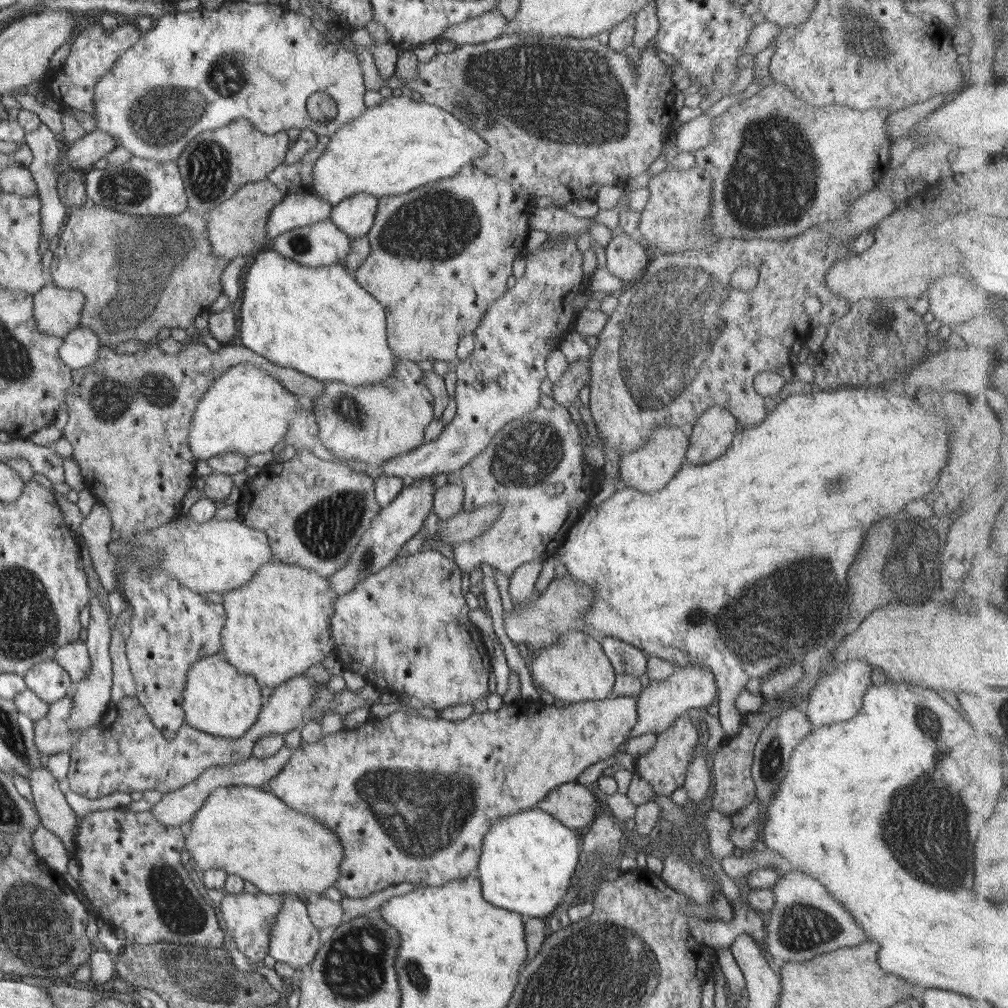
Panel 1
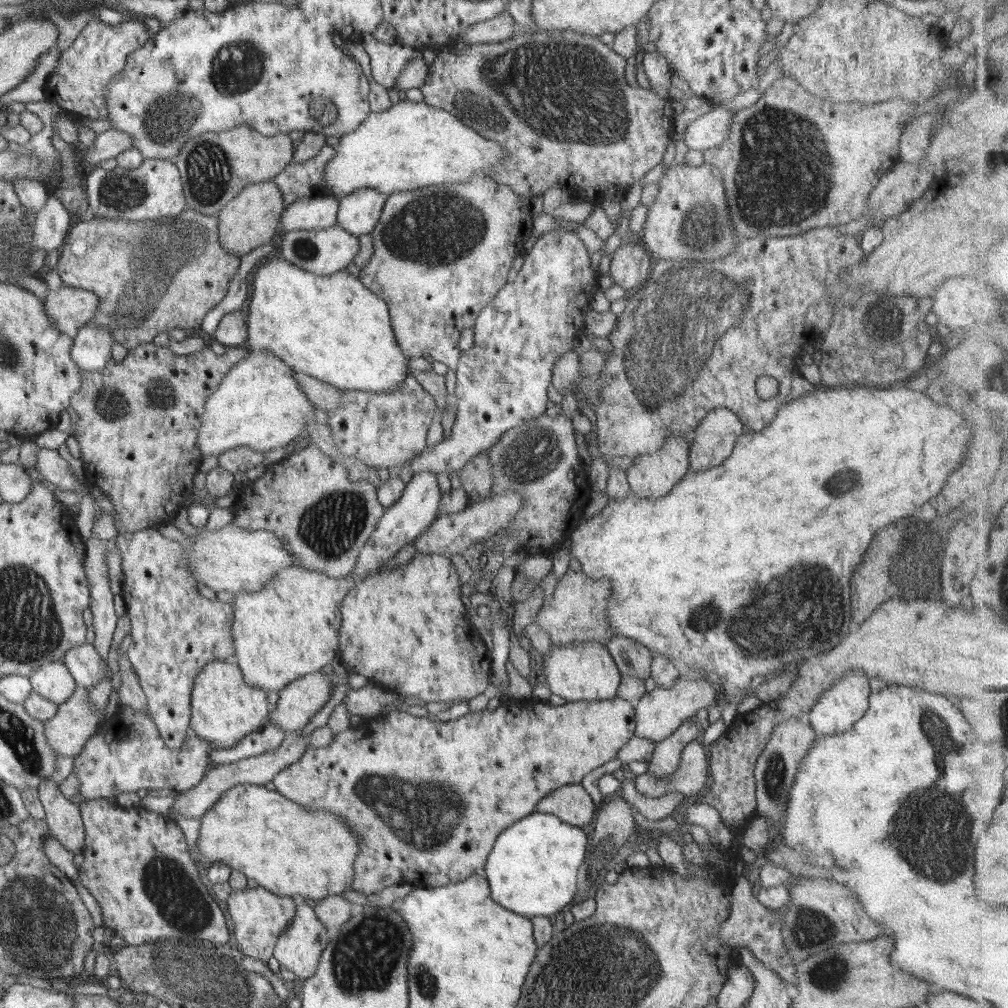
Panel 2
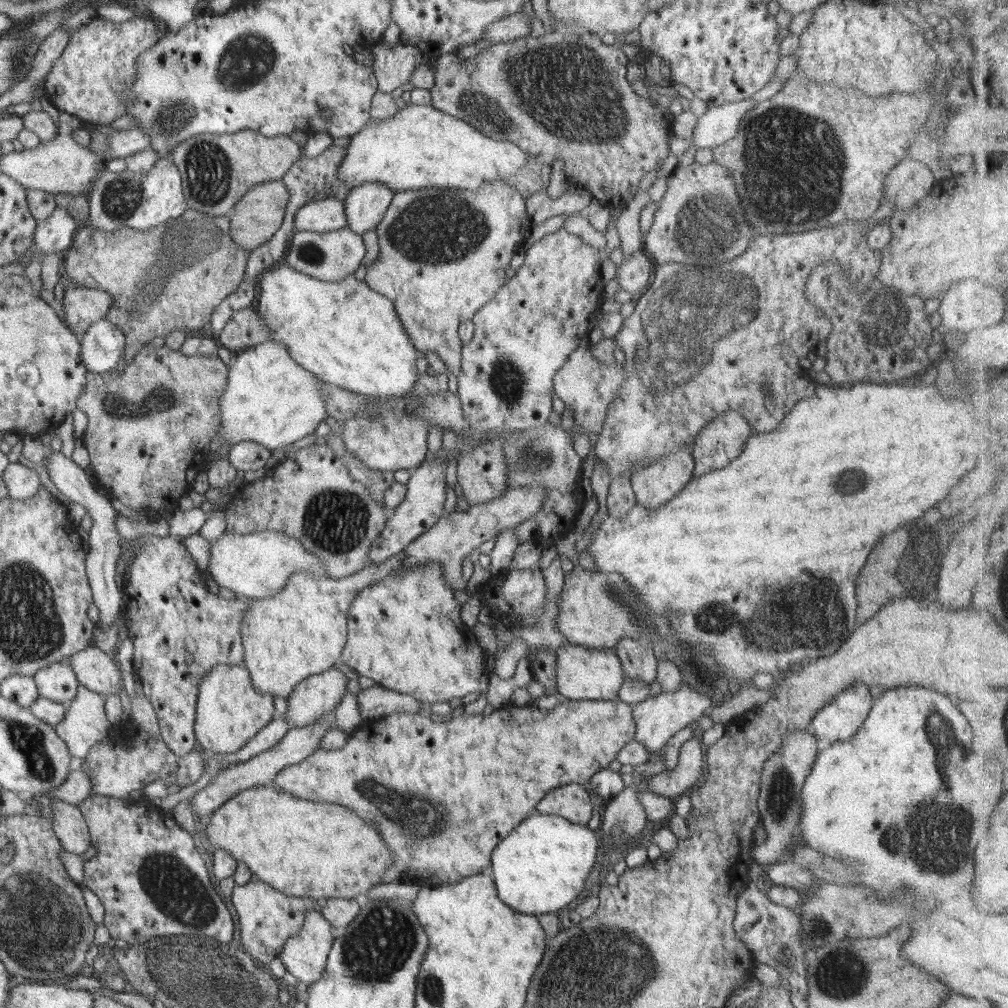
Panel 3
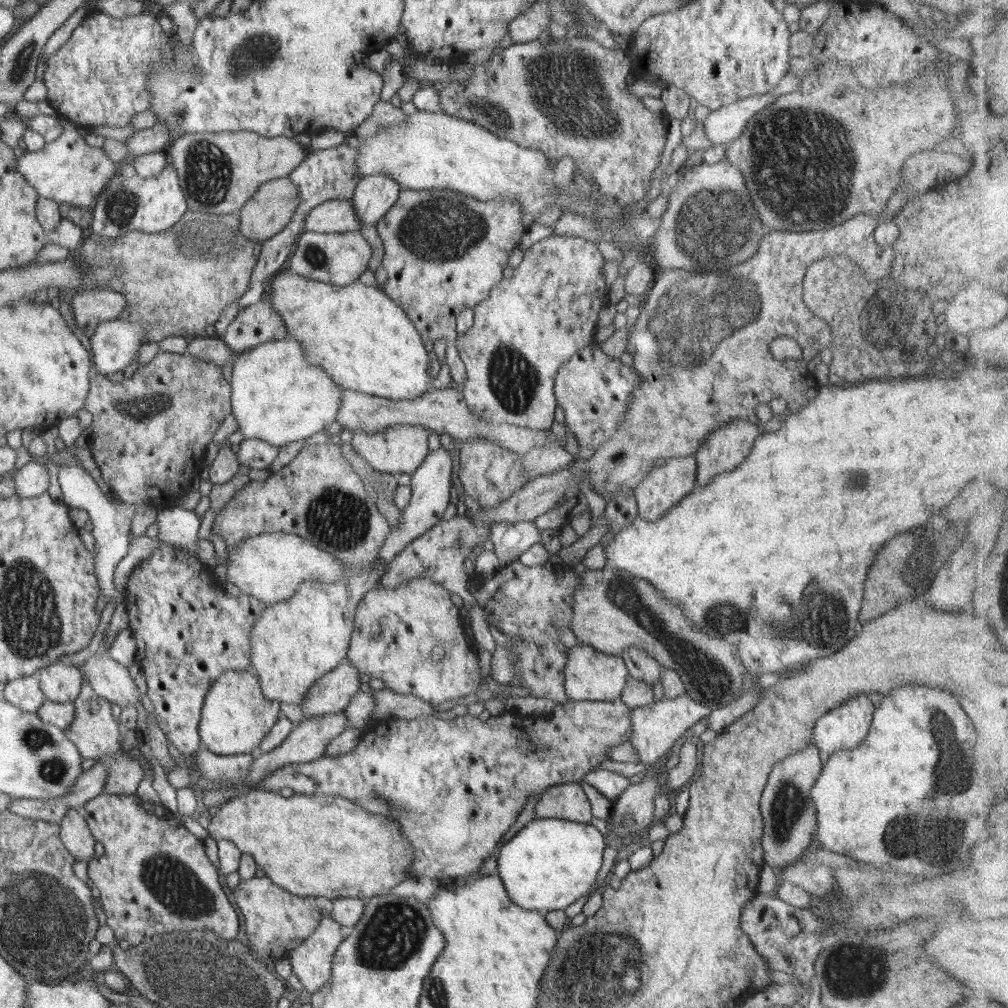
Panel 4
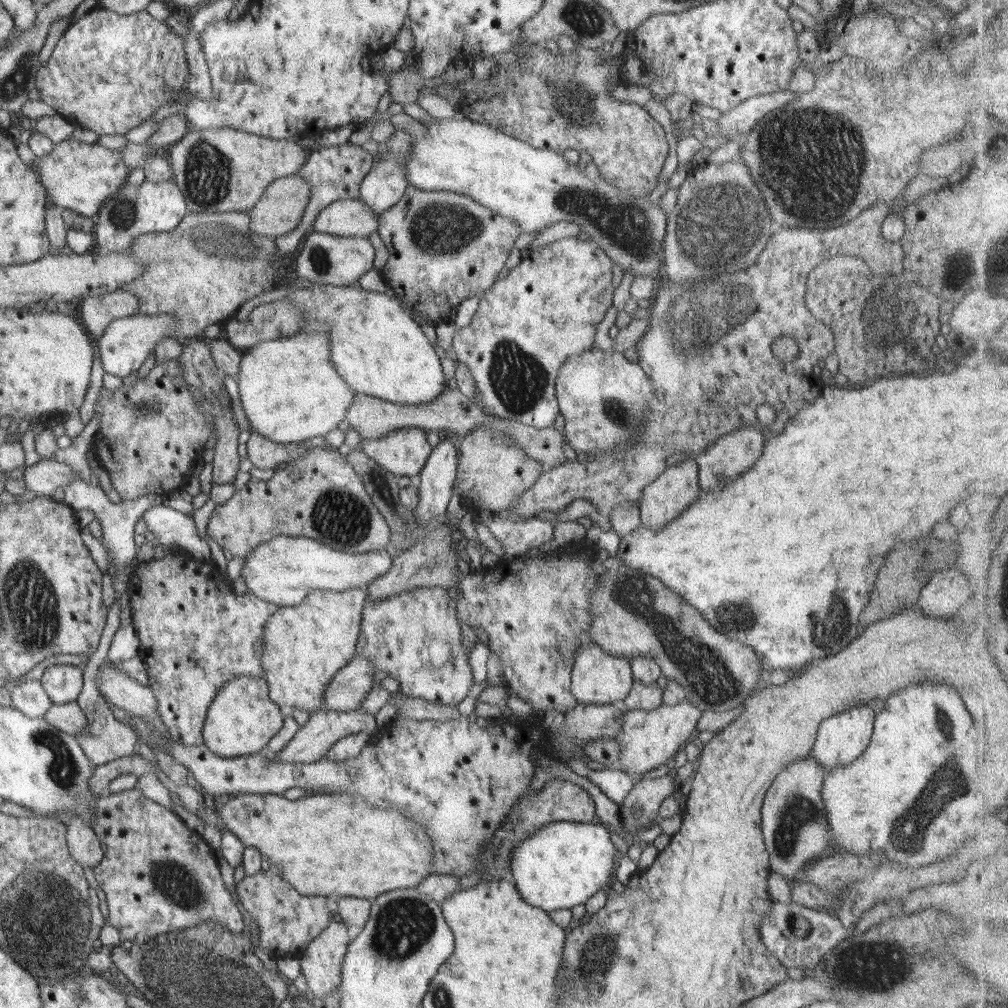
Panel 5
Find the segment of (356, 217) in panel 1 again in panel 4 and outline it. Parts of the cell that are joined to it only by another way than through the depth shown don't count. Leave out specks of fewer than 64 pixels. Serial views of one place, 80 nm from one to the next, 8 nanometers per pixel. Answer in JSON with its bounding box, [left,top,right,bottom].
[351,173,401,228]

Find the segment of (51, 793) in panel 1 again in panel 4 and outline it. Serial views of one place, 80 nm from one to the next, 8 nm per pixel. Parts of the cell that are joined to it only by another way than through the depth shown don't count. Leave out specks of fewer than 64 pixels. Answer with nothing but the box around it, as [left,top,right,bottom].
[61,809,96,861]

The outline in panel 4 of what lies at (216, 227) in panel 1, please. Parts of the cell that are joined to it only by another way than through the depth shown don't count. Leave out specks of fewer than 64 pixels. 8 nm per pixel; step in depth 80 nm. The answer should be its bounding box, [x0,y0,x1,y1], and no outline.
[239,177,300,242]

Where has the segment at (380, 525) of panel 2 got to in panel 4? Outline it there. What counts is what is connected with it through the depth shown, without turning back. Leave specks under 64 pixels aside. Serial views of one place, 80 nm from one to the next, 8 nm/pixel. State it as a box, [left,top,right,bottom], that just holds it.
[379,446,456,564]

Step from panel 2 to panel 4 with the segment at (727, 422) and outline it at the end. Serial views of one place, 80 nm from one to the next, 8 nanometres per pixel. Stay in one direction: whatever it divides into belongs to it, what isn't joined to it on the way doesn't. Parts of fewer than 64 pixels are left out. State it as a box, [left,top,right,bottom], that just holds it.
[693,418,761,486]

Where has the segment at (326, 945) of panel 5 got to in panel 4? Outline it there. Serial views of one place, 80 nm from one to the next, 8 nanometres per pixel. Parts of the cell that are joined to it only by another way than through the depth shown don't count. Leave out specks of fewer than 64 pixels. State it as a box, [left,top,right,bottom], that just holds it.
[288,914,345,993]

